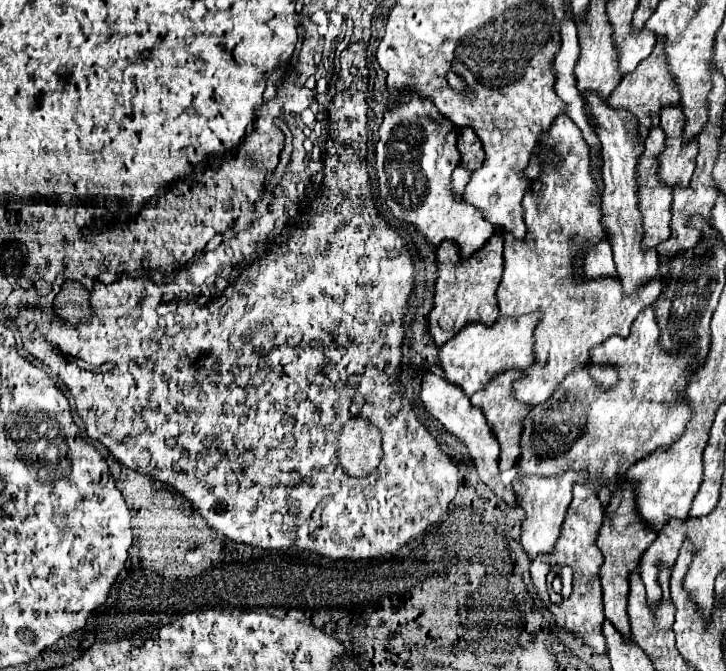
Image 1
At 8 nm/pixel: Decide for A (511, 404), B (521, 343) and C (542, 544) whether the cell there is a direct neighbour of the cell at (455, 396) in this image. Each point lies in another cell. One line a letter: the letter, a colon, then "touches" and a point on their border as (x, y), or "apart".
A: touches (489, 428)
B: touches (451, 382)
C: touches (515, 496)

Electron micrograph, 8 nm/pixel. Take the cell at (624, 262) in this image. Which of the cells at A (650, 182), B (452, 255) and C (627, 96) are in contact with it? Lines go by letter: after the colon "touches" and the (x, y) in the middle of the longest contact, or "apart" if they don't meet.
A: touches (637, 201)
B: apart
C: touches (630, 113)

